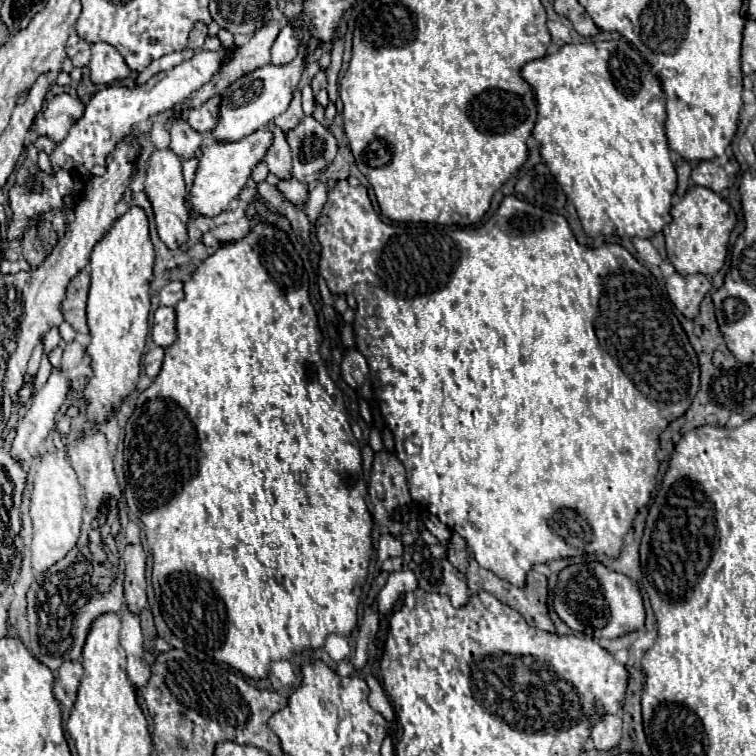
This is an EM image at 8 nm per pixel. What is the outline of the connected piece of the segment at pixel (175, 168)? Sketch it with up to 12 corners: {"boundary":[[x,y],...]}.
{"boundary":[[170,150],[148,160],[144,192],[160,240],[186,240],[182,160]]}

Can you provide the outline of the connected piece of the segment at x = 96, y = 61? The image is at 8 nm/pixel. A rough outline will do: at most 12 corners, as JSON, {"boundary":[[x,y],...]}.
{"boundary":[[106,42],[92,44],[90,80],[96,86],[130,76],[122,54]]}

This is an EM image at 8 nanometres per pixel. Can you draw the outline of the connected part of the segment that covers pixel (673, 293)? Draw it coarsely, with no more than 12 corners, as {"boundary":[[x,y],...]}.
{"boundary":[[704,274],[666,280],[672,304],[694,320],[712,288]]}

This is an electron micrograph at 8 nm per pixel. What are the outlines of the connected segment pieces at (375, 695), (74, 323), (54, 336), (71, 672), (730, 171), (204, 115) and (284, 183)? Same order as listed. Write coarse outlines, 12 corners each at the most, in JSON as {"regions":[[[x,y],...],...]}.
{"regions":[[[366,676],[368,702],[386,720],[394,718],[384,688],[374,676]],[[80,270],[66,288],[64,320],[82,334],[86,326],[88,270]],[[52,328],[44,336],[44,354],[60,344],[58,328]],[[64,662],[56,672],[54,696],[72,708],[82,678],[80,662]],[[700,162],[692,182],[716,194],[734,184],[738,164]],[[220,96],[188,110],[188,124],[210,132],[218,122]],[[280,178],[282,190],[294,204],[308,200],[308,186],[296,178]]]}

